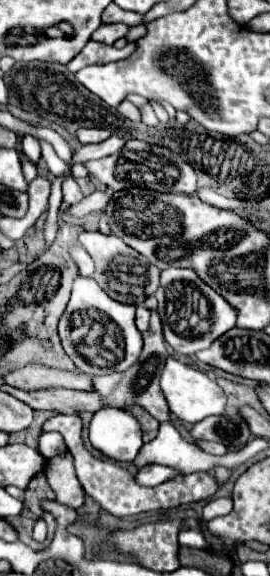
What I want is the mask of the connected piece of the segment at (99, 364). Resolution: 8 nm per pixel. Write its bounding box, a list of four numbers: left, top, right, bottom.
[58,275,142,377]

